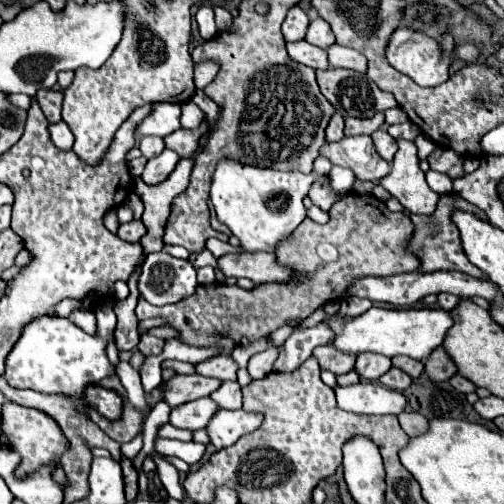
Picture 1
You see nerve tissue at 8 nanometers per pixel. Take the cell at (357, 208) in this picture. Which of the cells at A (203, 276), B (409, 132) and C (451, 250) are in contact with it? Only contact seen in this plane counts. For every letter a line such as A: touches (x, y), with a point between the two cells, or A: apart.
A: touches (208, 284)
B: apart
C: touches (410, 240)

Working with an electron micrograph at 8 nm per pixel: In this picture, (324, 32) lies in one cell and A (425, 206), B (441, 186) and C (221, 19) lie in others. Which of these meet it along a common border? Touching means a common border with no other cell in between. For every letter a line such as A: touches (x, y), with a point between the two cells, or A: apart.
A: apart
B: apart
C: apart

